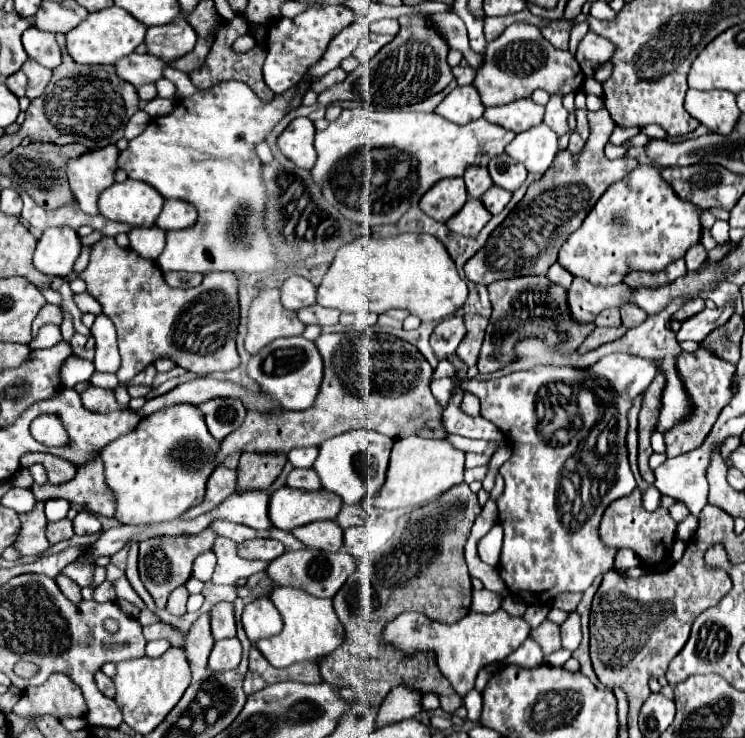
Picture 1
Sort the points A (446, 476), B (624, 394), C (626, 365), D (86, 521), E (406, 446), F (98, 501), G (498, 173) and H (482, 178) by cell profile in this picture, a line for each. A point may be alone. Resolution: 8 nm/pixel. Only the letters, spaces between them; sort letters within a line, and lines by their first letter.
A E
B C
D
F
G
H

